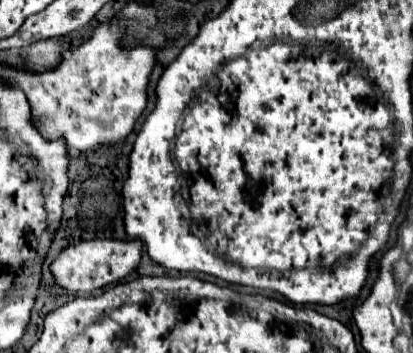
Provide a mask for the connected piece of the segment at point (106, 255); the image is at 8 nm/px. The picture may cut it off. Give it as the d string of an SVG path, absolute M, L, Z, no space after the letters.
M117 238L85 240L63 250L53 260L51 272L57 284L61 284L63 288L73 290L73 292L91 292L129 276L141 262L141 248L143 244L139 240L117 240Z

